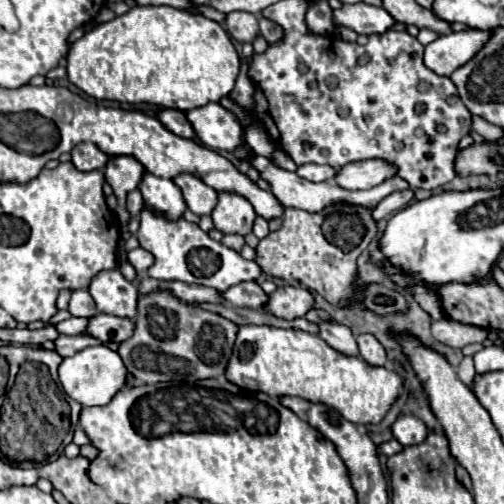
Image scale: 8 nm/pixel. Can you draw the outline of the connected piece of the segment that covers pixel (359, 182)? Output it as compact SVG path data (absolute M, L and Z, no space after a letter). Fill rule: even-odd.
M367 159L361 163L349 163L339 169L337 185L347 191L361 191L381 185L397 175L397 167L385 159Z

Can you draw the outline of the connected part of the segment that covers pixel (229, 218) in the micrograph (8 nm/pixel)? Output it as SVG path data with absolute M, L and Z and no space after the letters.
M219 191L217 193L217 205L211 213L215 229L223 233L239 233L247 235L251 233L253 221L255 221L255 211L253 205L239 193L229 193L229 191Z

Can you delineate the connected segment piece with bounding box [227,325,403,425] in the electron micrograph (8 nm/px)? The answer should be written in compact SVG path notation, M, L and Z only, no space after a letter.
M239 327L235 353L227 367L227 379L247 391L263 391L271 397L295 395L307 401L325 403L357 425L379 423L393 407L403 387L395 369L369 365L363 357L349 357L329 347L319 335L299 329Z

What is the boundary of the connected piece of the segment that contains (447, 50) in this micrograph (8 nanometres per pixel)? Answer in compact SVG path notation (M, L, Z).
M465 29L459 33L439 35L437 41L425 47L425 65L437 75L451 75L457 67L469 63L489 41L491 31Z

